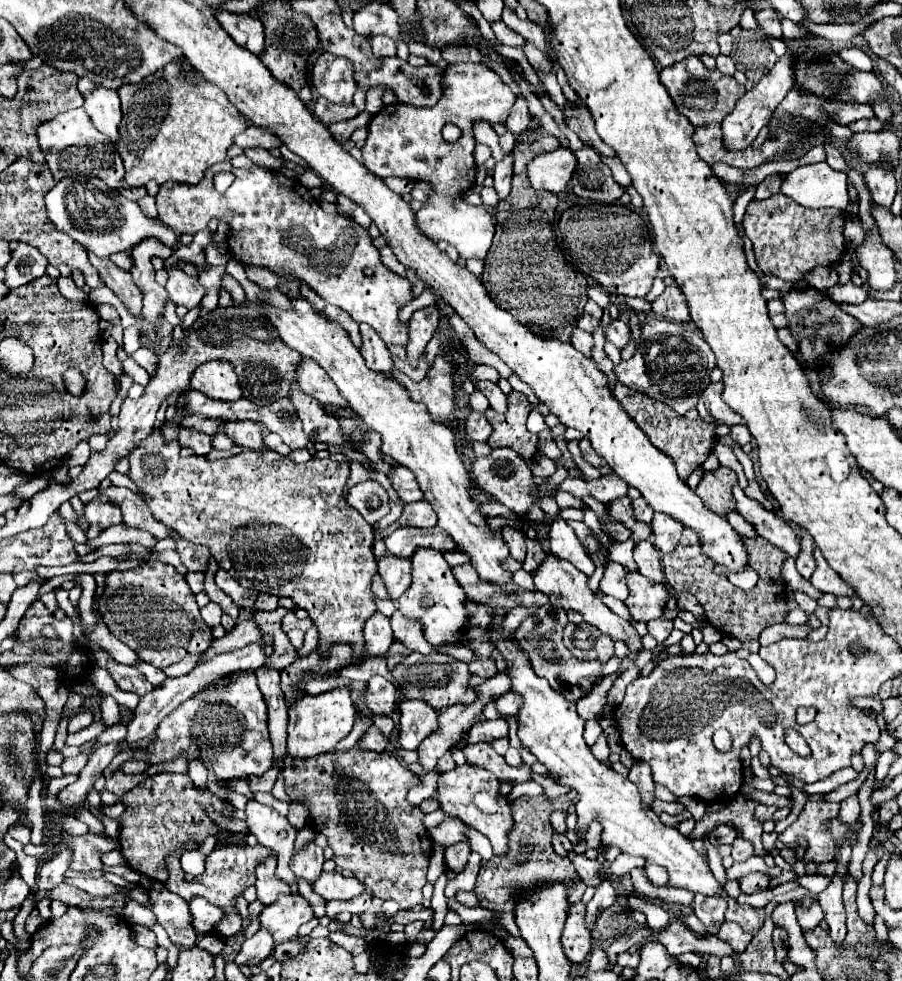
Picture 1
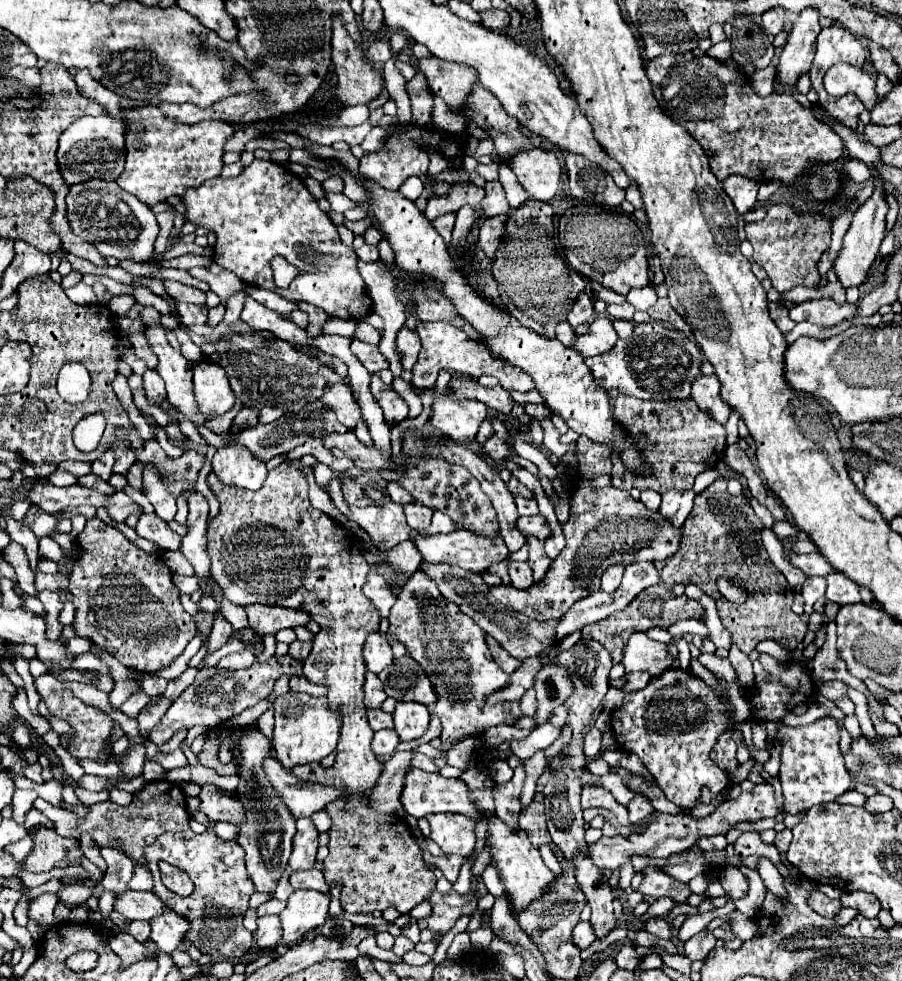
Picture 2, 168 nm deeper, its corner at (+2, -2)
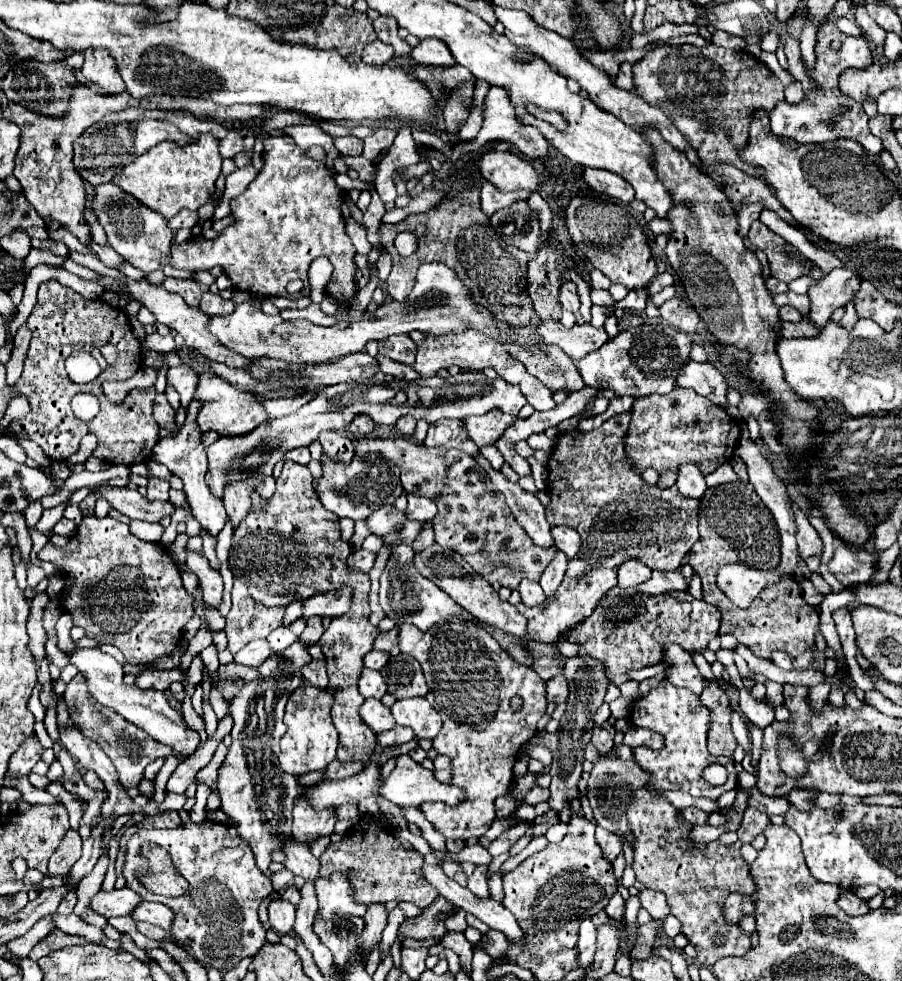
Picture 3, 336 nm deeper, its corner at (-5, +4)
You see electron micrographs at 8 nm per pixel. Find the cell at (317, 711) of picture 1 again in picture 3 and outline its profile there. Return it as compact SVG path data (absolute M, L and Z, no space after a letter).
M303 684L295 692L291 692L285 708L287 732L281 738L281 752L279 752L279 764L287 774L301 776L311 770L323 770L327 768L329 762L335 760L339 732L335 732L333 720L329 716L331 704L333 704L333 696L329 690L323 688Z

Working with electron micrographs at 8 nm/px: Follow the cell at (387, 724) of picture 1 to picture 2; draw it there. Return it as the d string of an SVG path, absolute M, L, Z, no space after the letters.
M368 710L366 716L368 716L370 728L372 728L374 732L384 730L384 728L392 728L392 716L386 714L386 712L382 712L382 710Z

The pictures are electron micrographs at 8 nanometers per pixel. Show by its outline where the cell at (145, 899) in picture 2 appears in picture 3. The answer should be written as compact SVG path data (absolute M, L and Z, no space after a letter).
M121 888L121 890L113 890L113 892L99 892L95 894L95 898L91 900L91 908L95 912L99 912L105 918L111 916L127 916L131 914L139 902L143 902L143 898L137 892L131 892L131 888Z

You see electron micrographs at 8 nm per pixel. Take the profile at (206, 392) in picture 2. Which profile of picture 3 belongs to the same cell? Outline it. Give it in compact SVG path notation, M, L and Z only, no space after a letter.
M203 372L199 376L199 384L195 390L195 398L199 398L203 402L203 408L199 410L199 428L203 432L215 430L221 436L237 436L237 434L245 434L251 432L253 428L257 428L261 422L267 420L267 414L263 412L257 396L249 390L237 390L233 384L229 384L227 380L219 378L213 372Z

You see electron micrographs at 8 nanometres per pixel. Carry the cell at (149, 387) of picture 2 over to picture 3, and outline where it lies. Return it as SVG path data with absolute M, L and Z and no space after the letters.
M155 392L153 398L153 418L159 426L167 428L171 432L171 436L177 434L177 426L175 426L175 410L171 408L171 404L167 402L167 394L165 392Z

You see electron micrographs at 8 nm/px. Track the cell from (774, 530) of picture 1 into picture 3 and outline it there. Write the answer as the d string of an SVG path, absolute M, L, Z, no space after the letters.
M841 544L835 548L833 558L827 562L827 568L843 586L851 586L857 582L867 582L877 570L877 564L879 558L875 554L853 550Z

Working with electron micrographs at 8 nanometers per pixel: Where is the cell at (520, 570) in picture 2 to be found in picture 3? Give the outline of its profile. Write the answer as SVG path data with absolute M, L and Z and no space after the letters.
M523 580L523 584L519 584L519 592L521 592L521 600L527 606L539 606L545 596L543 596L543 588L539 582L531 582L531 580Z

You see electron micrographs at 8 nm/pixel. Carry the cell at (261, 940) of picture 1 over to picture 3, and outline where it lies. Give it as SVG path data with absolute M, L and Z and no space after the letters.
M273 898L267 906L267 912L269 912L269 924L277 934L289 934L293 930L293 922L295 922L295 906L293 904Z

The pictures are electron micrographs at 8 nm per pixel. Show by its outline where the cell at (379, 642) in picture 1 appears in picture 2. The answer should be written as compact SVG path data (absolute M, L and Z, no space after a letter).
M374 632L368 636L368 642L364 646L364 664L368 672L378 674L386 666L392 664L392 648L386 640L386 634Z

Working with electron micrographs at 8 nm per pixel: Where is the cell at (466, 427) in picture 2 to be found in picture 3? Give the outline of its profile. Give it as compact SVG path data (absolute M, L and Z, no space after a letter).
M487 412L483 416L469 416L463 418L463 428L469 434L469 438L481 448L481 446L491 446L497 442L497 438L503 434L503 430L513 424L515 416L509 416L505 412Z

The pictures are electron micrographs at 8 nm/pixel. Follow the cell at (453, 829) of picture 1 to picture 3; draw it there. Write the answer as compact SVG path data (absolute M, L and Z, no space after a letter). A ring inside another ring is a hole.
M451 616L447 622L441 622L429 628L427 632L421 632L417 626L407 622L399 624L399 648L403 654L409 654L415 660L419 660L423 668L423 674L429 684L429 694L425 698L443 718L443 728L439 736L433 738L433 748L439 754L445 754L453 760L451 784L457 784L465 788L467 792L467 800L459 806L451 807L441 802L425 804L423 810L427 812L427 820L445 838L461 838L461 840L467 840L471 836L479 838L481 834L487 832L487 828L495 820L495 798L507 794L511 788L513 764L515 764L519 746L527 742L531 736L535 736L537 722L545 714L545 708L547 708L545 682L531 668L523 664L515 664L515 660L511 660L507 652L499 648L499 642L483 626L479 626L477 622L465 620L461 616ZM513 696L523 698L523 708L519 712L511 710L509 700Z

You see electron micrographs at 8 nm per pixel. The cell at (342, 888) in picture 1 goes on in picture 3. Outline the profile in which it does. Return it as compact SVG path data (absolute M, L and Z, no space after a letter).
M293 838L285 840L283 852L287 854L285 866L287 870L291 870L295 876L301 876L305 880L317 880L319 878L319 860L309 852L307 846L297 844Z

